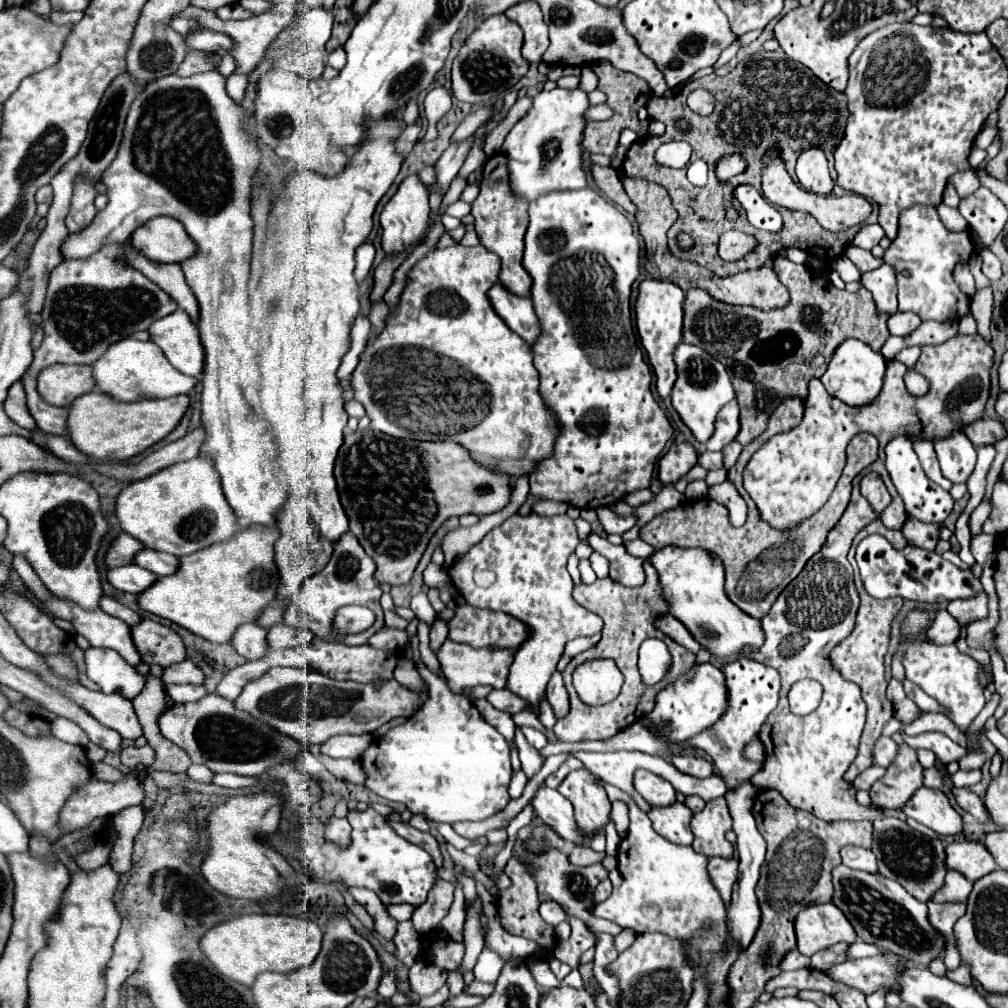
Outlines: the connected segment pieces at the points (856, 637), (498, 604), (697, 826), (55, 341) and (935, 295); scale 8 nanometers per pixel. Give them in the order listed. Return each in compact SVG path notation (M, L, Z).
M874 520L872 524L868 524L864 530L858 532L858 536L854 538L853 543L848 552L848 560L851 563L854 570L854 584L857 588L858 594L860 594L860 610L858 610L858 618L856 618L856 628L854 632L844 640L840 642L834 650L832 650L832 664L840 670L840 674L858 684L860 690L862 690L862 698L868 706L868 718L866 718L866 726L864 726L864 732L862 732L862 738L860 738L860 750L858 750L858 756L856 760L850 764L844 780L846 782L852 782L860 772L864 772L868 766L874 764L874 758L872 758L872 750L874 750L874 744L876 740L882 736L882 730L886 726L886 722L894 716L894 708L892 708L892 702L886 698L886 686L884 686L884 656L888 652L888 644L890 644L890 624L894 620L894 616L898 614L898 610L902 608L904 600L902 598L890 598L890 600L876 600L872 596L868 596L868 592L864 590L862 586L862 580L855 559L856 547L868 534L880 534L884 536L894 548L904 548L908 541L904 537L904 534L900 530L888 530L880 520Z
M512 514L460 556L448 570L452 584L468 604L502 610L530 628L530 636L516 652L506 686L532 704L532 708L528 708L530 712L538 712L538 702L544 698L546 684L556 672L564 644L572 638L594 636L602 630L602 618L588 612L572 598L574 582L566 570L566 560L578 542L574 520L568 514Z
M724 798L706 802L706 808L692 816L690 828L694 834L692 848L696 852L708 858L734 856L734 846L724 838L724 834L732 830L732 816L728 812Z
M108 244L88 260L66 260L50 274L48 294L40 312L44 340L34 352L34 360L22 378L28 410L38 428L44 432L68 436L68 408L46 404L36 390L36 378L46 366L92 364L112 344L130 338L134 332L148 330L152 322L172 314L178 308L178 304L162 288L126 264L120 246L122 244Z
M916 204L900 214L900 228L896 240L884 254L884 260L892 264L898 276L898 310L916 312L922 320L960 320L970 312L970 300L954 284L952 270L962 260L968 262L976 254L970 228L964 232L948 232L944 228L938 210L932 206Z

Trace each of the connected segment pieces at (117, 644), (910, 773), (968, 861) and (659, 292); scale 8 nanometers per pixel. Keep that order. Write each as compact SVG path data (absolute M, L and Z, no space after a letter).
M52 596L42 604L52 616L72 622L76 632L82 634L90 642L90 646L112 648L128 664L138 666L140 654L136 652L136 646L130 638L128 624L122 622L120 618L114 618L100 608L94 608L92 612L88 612L78 604L72 604L70 600L60 600L58 596Z
M908 744L900 746L898 758L888 766L886 774L868 790L872 806L882 810L902 808L912 794L922 786L922 766L916 758L916 750Z
M950 842L944 848L946 870L956 870L970 882L982 878L996 868L996 862L988 854L982 842Z
M646 278L640 284L638 300L636 300L636 326L642 338L642 346L648 352L648 360L656 372L656 390L662 400L666 400L676 382L676 364L674 350L682 342L682 320L684 320L684 292L674 282Z

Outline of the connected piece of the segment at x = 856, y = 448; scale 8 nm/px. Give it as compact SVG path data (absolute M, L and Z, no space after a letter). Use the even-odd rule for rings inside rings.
M794 398L784 400L776 408L776 412L770 416L766 432L762 436L758 436L754 442L750 442L744 448L744 452L740 454L740 458L736 460L736 464L728 470L728 480L734 482L734 486L738 488L738 492L742 492L742 498L748 504L748 518L746 518L744 526L734 528L730 524L728 510L722 504L718 504L714 500L700 500L700 502L686 502L686 504L680 504L678 508L666 510L640 528L640 538L644 542L648 542L650 546L654 546L654 550L660 550L664 546L678 546L678 548L702 548L710 554L716 554L722 560L724 570L726 570L728 598L740 610L744 610L746 614L752 614L754 618L762 618L772 608L772 604L776 602L780 592L802 572L808 558L820 550L820 546L826 540L828 530L832 528L832 524L836 524L840 520L840 516L844 514L844 510L850 502L854 476L860 474L866 466L870 466L878 458L878 440L872 434L856 434L846 448L848 462L846 462L846 468L844 468L832 496L828 498L828 502L812 518L802 522L800 528L774 530L772 526L768 526L766 522L760 520L758 510L752 504L752 498L748 496L748 492L742 486L742 472L744 472L750 456L762 444L766 444L772 436L776 436L780 432L788 432L788 430L796 428L796 424L800 424L800 420L802 420L802 412L804 412L802 400L794 400Z

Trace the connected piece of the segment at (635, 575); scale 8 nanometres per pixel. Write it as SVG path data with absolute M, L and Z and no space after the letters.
M594 532L588 534L588 544L596 552L600 552L602 556L606 556L610 560L610 576L616 582L620 582L624 586L630 586L630 588L644 584L644 580L646 580L644 570L642 570L644 560L630 556L624 546L614 546L606 538L602 538Z

